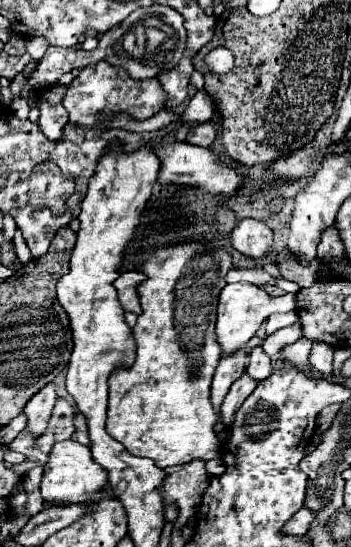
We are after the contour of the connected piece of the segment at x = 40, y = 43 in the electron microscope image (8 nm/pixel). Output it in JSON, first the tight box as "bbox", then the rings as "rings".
{"bbox":[26,37,48,61],"rings":[[[28,37],[26,39],[26,51],[32,55],[32,59],[34,61],[40,61],[42,59],[42,55],[46,53],[46,49],[48,49],[48,41],[44,39],[44,37]]]}

